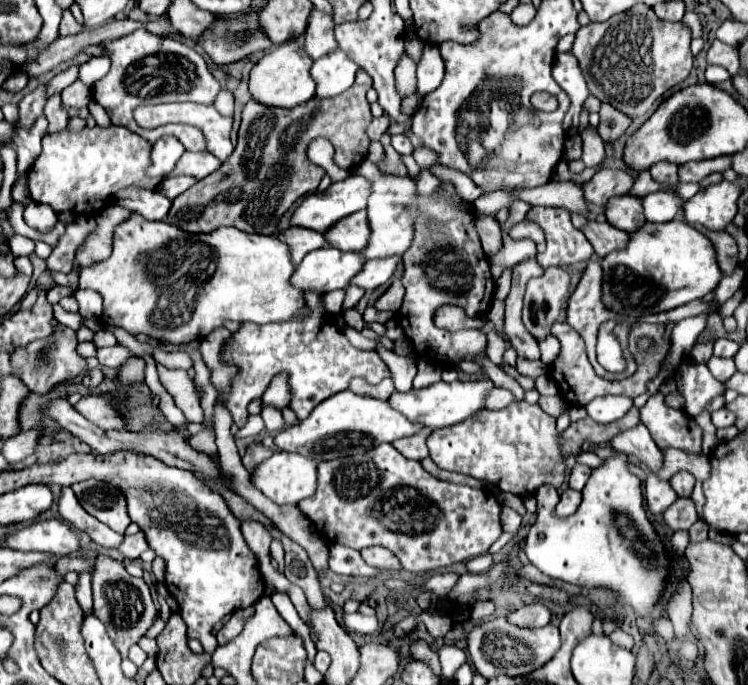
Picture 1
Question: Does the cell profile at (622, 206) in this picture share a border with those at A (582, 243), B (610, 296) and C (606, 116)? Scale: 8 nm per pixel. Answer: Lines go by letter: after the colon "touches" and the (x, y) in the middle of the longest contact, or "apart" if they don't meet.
A: apart
B: touches (639, 229)
C: apart

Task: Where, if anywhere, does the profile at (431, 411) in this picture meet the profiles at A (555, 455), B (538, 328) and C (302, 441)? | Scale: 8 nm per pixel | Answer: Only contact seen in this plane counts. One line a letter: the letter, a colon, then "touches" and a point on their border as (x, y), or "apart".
A: touches (460, 421)
B: apart
C: touches (405, 414)

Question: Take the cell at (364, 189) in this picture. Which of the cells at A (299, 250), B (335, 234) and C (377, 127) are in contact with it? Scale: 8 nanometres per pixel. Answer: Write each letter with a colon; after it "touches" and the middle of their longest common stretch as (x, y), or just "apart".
A: touches (308, 228)
B: touches (344, 217)
C: apart

